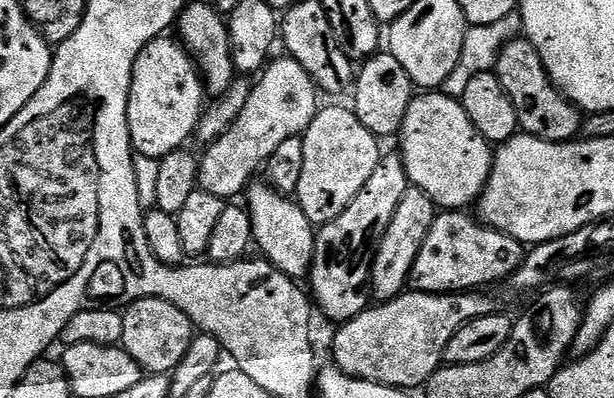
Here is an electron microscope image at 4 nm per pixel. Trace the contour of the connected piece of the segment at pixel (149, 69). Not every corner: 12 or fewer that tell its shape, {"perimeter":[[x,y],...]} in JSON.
{"perimeter":[[171,37],[137,57],[135,155],[161,160],[194,136],[205,88]]}

